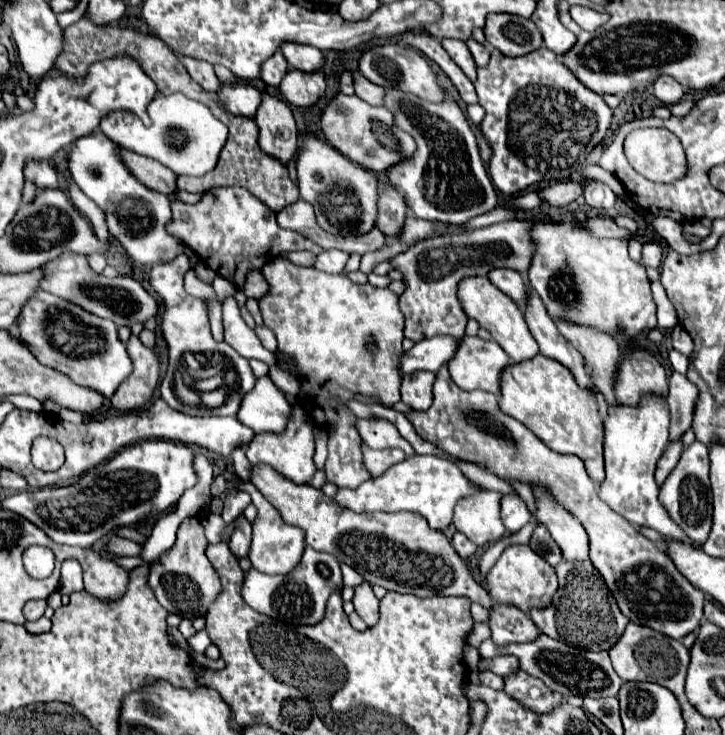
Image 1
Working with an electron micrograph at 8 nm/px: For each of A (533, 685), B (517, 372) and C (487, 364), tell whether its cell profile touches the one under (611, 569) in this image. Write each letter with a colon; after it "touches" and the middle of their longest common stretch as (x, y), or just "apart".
A: apart
B: touches (546, 444)
C: touches (466, 389)

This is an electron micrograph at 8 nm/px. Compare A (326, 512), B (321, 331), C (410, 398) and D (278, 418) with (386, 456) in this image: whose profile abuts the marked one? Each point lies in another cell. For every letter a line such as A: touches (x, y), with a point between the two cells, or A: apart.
A: apart
B: touches (363, 460)
C: apart
D: apart

